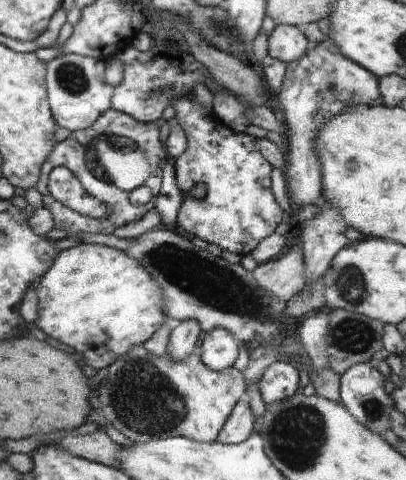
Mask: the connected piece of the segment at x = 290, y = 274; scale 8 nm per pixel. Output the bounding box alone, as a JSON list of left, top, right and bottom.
[252,244,306,303]

